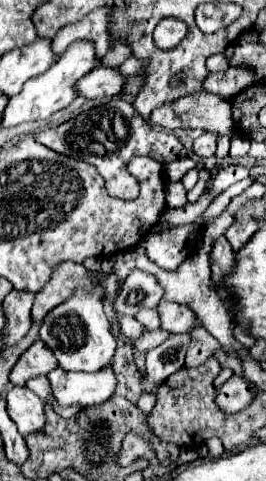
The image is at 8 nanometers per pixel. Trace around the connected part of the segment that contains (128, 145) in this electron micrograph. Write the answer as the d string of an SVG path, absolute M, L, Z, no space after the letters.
M121 98L111 100L105 106L97 106L89 112L83 112L57 128L47 128L45 132L41 130L35 134L35 140L57 154L65 154L69 158L93 164L105 178L107 190L113 196L127 200L133 200L139 194L137 180L125 170L125 162L129 162L129 158L149 156L161 164L167 164L187 156L183 152L185 148L177 142L177 138L171 132L161 132L153 128L141 114L137 114L137 110L129 102Z

